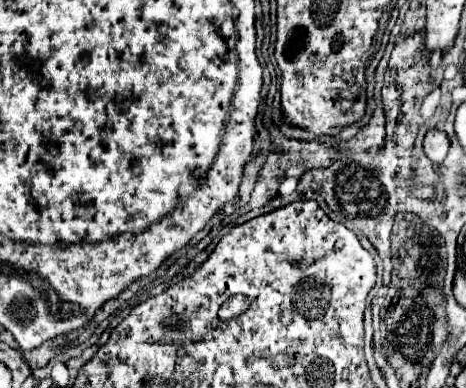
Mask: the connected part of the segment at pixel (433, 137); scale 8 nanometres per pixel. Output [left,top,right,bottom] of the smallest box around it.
[423,129,449,163]

